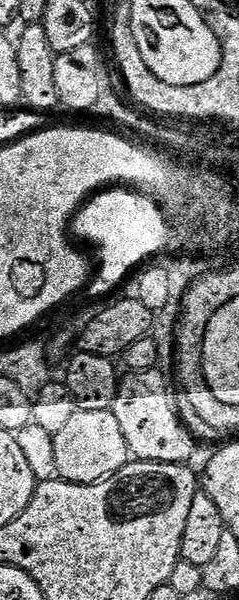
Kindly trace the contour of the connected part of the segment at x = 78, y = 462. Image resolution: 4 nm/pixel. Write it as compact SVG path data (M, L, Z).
M76 409L73 420L68 420L54 436L53 453L57 455L57 475L62 481L82 486L105 482L129 461L121 424L117 424L117 416L111 410Z

